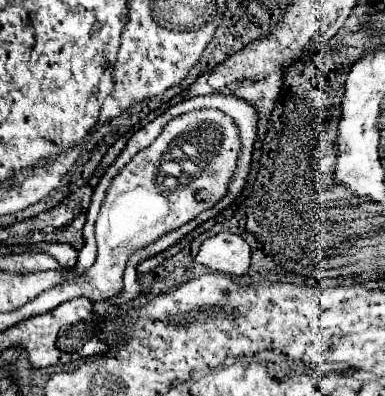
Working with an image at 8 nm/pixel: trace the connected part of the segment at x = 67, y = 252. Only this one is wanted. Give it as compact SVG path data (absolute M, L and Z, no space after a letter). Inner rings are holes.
M34 243L34 245L26 245L24 249L28 249L28 251L48 251L54 259L60 261L62 267L74 267L76 259L78 259L78 251L68 243Z

